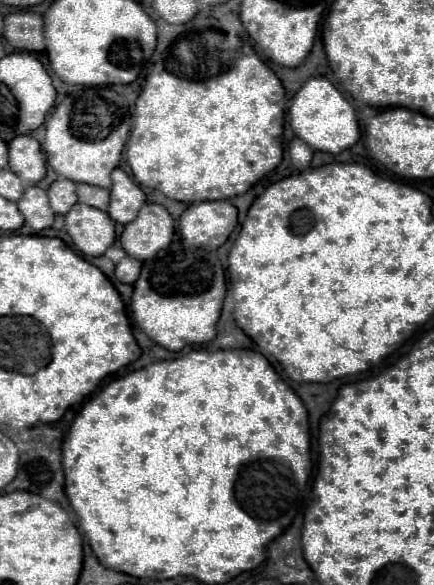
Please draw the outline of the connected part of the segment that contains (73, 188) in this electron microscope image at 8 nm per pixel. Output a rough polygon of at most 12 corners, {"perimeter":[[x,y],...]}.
{"perimeter":[[57,179],[49,187],[55,213],[67,213],[77,203],[77,183]]}

